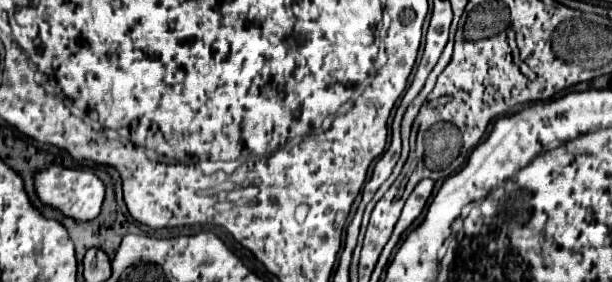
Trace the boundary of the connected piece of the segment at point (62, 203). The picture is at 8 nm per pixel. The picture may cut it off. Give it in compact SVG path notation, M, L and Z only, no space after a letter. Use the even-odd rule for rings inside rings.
M47 164L47 166L35 170L33 180L35 180L37 198L45 206L57 208L59 212L73 218L75 222L89 222L99 216L101 206L103 206L103 198L105 198L105 184L99 180L99 176L94 171L65 168L61 164Z

